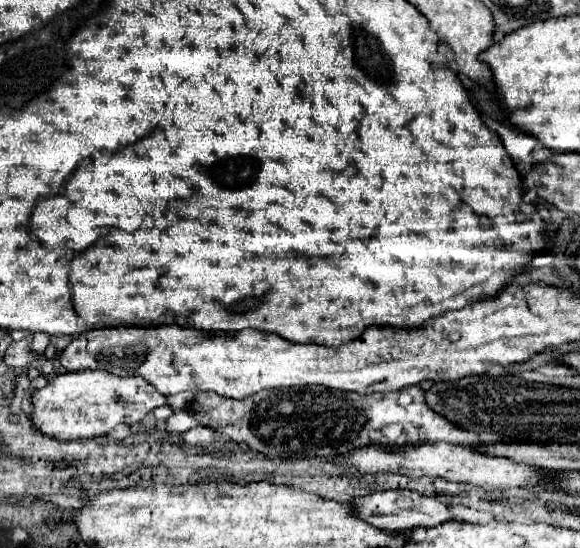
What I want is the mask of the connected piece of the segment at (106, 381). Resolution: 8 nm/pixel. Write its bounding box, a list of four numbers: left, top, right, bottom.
[33,371,165,441]

